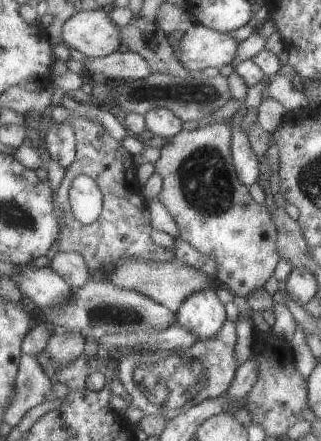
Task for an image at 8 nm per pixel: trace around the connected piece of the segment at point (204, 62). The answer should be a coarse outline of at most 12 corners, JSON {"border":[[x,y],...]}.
{"border":[[197,22],[173,52],[189,70],[223,68],[238,44]]}

